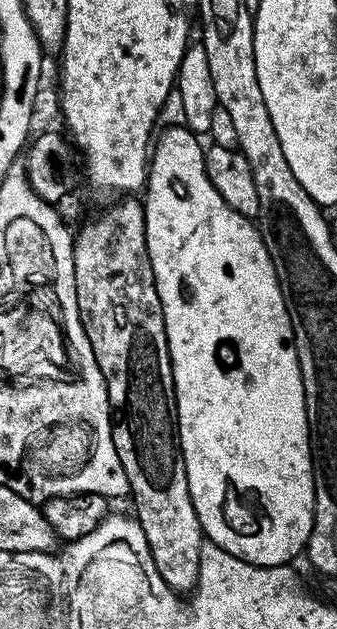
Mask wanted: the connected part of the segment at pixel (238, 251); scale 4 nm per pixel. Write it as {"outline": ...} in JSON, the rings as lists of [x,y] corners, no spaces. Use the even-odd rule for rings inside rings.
{"outline":[[[187,127],[168,129],[160,137],[156,150],[151,150],[150,164],[146,169],[144,206],[144,230],[146,247],[156,280],[158,299],[162,303],[162,315],[166,323],[166,339],[172,360],[172,374],[176,388],[176,422],[180,424],[180,446],[186,463],[186,479],[194,511],[200,520],[207,540],[222,547],[232,557],[240,557],[250,565],[267,567],[288,565],[291,557],[301,556],[312,534],[312,520],[316,496],[312,474],[312,448],[308,442],[308,420],[302,387],[302,371],[296,354],[296,339],[292,336],[292,324],[270,255],[260,238],[260,230],[249,218],[235,213],[222,199],[204,167],[205,146],[199,145],[197,134]]]}

